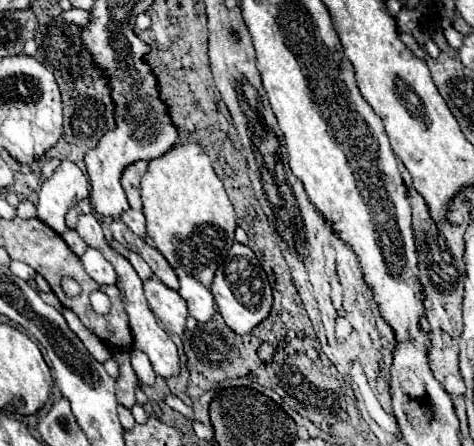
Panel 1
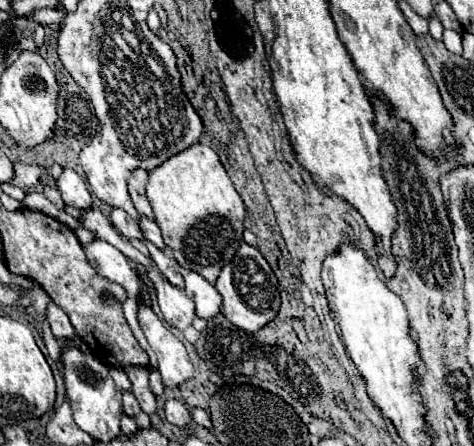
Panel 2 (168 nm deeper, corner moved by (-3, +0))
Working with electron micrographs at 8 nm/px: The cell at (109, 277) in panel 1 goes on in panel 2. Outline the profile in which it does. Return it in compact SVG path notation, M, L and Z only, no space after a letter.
M95 240L87 246L83 246L85 254L87 254L87 260L89 264L97 270L99 276L111 280L111 282L117 282L121 284L125 290L127 290L127 304L125 304L125 318L135 334L135 338L139 340L139 344L143 346L143 350L147 352L150 359L150 366L154 370L158 370L157 357L149 346L141 328L139 328L139 322L137 322L137 294L141 290L141 278L137 274L137 270L129 264L129 260L111 244L103 242L103 240Z

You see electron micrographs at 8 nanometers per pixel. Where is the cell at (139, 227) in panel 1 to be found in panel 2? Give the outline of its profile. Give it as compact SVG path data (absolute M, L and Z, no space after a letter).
M141 216L141 218L139 218L139 228L141 228L143 236L145 236L149 242L153 242L157 248L165 250L165 244L163 244L163 238L161 238L161 230L159 230L159 226L157 226L153 220L149 220L147 216Z

